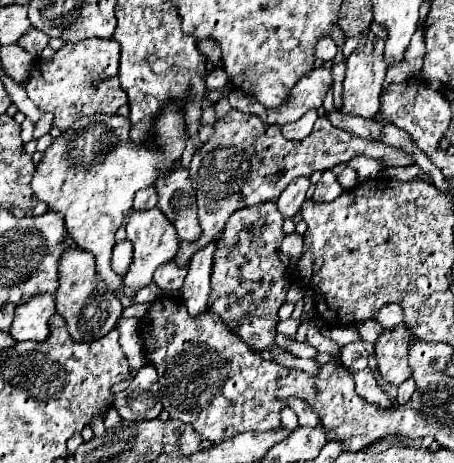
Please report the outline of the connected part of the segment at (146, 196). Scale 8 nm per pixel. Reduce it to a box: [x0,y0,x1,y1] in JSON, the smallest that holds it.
[133,187,157,211]

